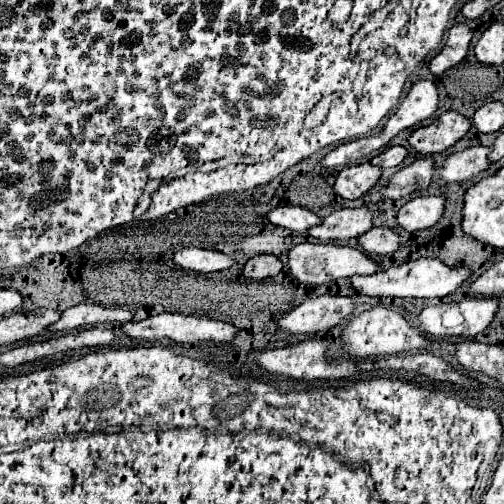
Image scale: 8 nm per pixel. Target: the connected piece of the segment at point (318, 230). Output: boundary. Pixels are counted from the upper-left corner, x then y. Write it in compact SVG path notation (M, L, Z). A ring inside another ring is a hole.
M342 208L324 218L316 228L310 228L308 234L320 242L328 240L348 240L366 234L372 228L372 214L368 208Z

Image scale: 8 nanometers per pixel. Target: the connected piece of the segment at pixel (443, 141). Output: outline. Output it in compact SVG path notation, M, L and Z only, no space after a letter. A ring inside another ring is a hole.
M450 110L450 112L444 112L430 126L422 126L416 132L412 132L408 142L418 154L430 156L430 154L440 154L452 148L458 140L466 136L468 130L470 130L470 120Z

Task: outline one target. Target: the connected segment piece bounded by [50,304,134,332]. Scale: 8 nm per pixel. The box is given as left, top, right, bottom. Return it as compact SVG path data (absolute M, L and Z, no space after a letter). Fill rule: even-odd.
M78 304L68 308L66 312L62 312L60 320L56 324L52 324L52 332L60 332L60 330L74 330L74 328L82 328L82 326L98 326L98 324L114 324L114 322L130 322L132 320L132 312L130 310L122 310L122 308L102 308L98 304Z

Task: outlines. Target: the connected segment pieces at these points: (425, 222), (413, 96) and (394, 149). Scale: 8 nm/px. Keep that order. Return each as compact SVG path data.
M420 196L398 210L398 224L408 232L432 228L444 214L444 196Z
M420 80L412 84L408 96L398 106L398 110L388 118L388 126L392 124L394 136L414 124L430 118L438 110L438 90L430 80Z
M390 146L382 154L374 156L370 160L370 164L372 166L380 166L380 168L396 168L396 166L400 166L404 162L406 156L408 156L408 150L404 146Z

